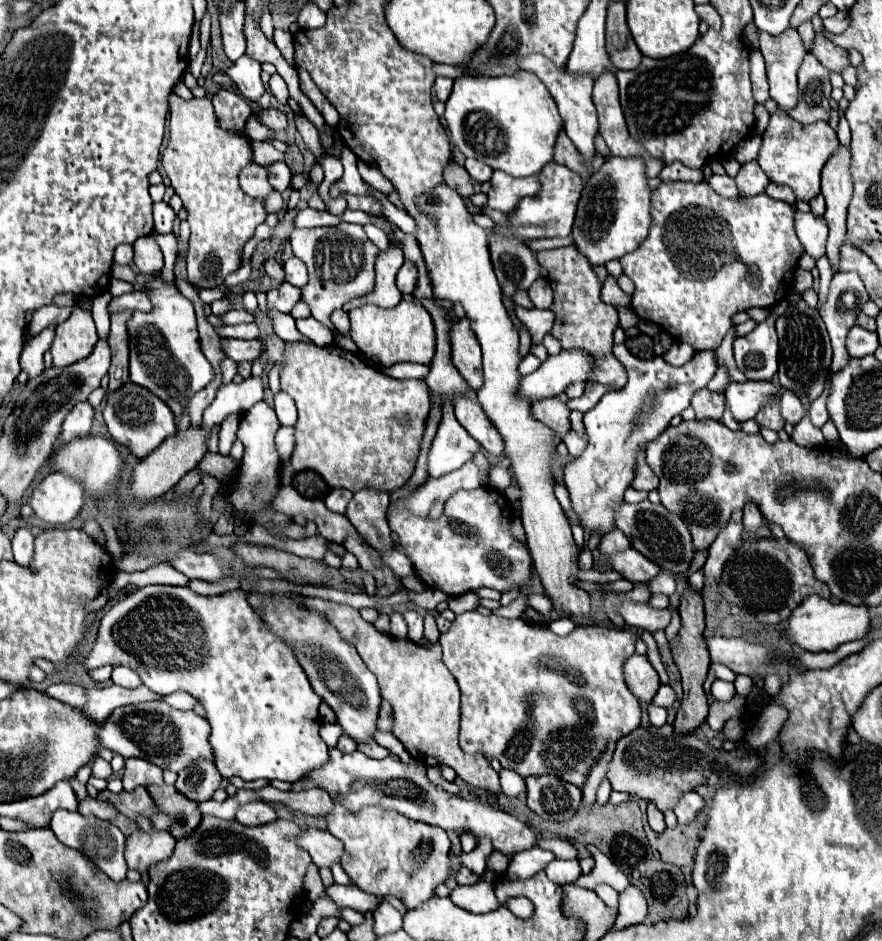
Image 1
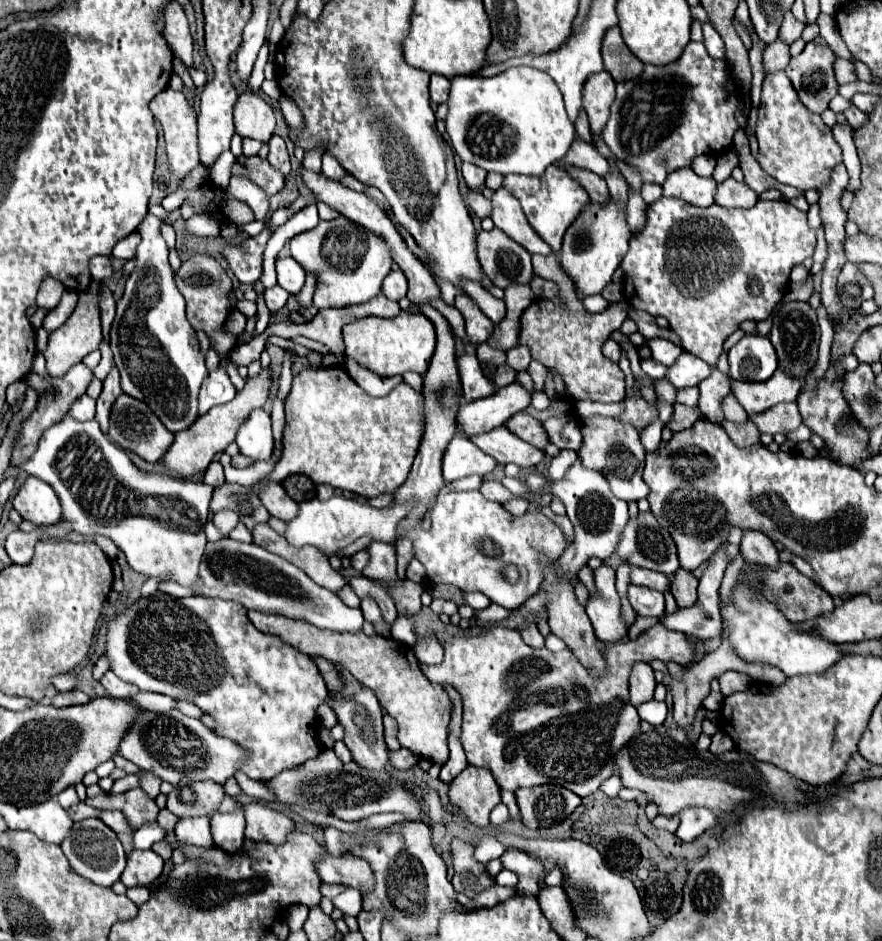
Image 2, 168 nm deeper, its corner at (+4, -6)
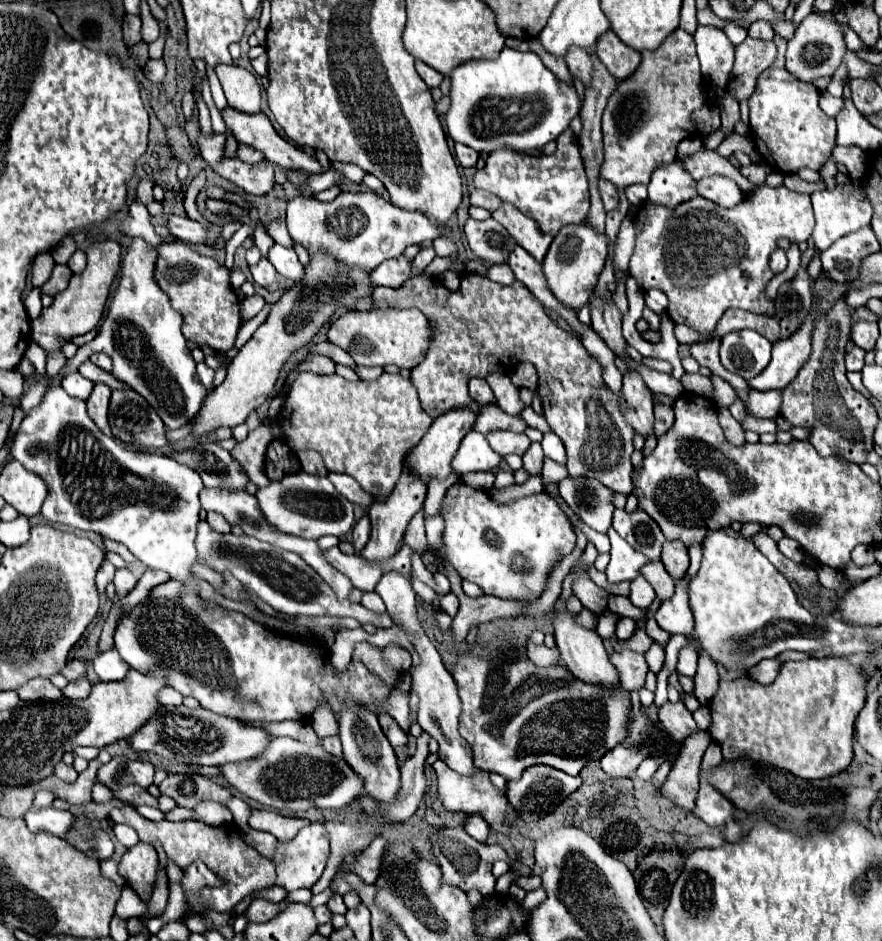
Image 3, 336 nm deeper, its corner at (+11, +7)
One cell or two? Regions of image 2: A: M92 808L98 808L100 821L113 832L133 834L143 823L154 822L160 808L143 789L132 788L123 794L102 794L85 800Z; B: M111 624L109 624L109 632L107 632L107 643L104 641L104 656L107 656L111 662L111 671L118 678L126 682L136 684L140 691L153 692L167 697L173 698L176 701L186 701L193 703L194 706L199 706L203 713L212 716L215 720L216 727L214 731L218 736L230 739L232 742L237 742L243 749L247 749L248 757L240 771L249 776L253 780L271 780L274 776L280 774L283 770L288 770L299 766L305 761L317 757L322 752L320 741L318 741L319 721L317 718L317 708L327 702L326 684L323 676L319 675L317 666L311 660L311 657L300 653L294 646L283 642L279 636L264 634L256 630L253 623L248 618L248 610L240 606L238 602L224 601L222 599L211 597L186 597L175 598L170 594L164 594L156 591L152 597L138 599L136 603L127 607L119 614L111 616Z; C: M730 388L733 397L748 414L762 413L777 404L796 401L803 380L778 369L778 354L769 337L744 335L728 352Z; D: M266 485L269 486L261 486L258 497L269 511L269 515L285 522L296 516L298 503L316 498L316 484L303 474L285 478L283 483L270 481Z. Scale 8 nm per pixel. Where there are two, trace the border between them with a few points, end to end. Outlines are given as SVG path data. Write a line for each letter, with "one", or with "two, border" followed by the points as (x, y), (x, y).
A: two, border (100, 811), (102, 809), (117, 809), (126, 817), (126, 820), (134, 830)
B: one
C: two, border (778, 369), (765, 381), (751, 382), (730, 379)
D: two, border (282, 483), (281, 485), (285, 492), (298, 502)

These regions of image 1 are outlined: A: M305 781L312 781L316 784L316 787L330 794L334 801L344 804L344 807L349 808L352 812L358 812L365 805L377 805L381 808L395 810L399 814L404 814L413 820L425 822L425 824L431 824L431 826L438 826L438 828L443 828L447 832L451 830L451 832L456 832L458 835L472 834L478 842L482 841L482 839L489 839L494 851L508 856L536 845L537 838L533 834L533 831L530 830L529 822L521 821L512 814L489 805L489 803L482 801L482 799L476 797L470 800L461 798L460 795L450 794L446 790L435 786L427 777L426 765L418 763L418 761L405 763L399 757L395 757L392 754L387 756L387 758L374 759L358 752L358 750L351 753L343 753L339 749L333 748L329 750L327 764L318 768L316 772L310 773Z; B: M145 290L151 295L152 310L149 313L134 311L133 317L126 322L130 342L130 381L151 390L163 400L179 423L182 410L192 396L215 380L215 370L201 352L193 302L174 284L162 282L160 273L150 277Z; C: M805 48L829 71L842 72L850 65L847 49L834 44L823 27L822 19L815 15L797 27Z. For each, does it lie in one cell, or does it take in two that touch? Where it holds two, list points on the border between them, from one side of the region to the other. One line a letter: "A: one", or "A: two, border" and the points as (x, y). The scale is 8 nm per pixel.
A: one
B: one
C: two, border (812, 19), (813, 36), (808, 48)

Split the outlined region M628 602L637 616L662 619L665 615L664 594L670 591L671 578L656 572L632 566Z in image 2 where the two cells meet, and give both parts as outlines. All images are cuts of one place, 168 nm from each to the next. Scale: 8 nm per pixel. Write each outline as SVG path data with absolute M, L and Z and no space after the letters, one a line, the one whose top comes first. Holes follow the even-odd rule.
M632 566L630 581L631 585L651 588L651 590L658 590L658 592L665 593L670 591L671 578L655 570L646 570Z
M643 586L628 587L628 602L637 616L662 619L665 615L665 598L662 592Z

